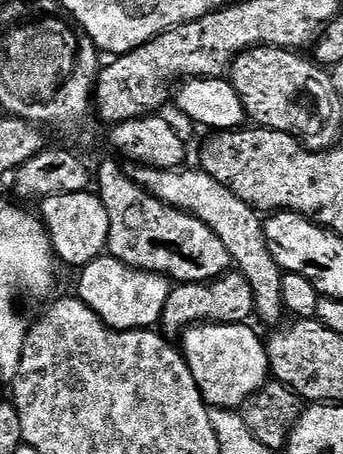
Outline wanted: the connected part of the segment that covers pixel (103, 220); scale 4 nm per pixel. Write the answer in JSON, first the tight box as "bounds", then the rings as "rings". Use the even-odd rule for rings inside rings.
{"bounds":[39,190,110,269],"rings":[[[91,190],[82,193],[66,193],[58,197],[39,200],[39,218],[52,236],[52,248],[57,260],[69,263],[75,269],[82,269],[86,264],[101,258],[108,251],[110,237],[110,217],[99,194]]]}

